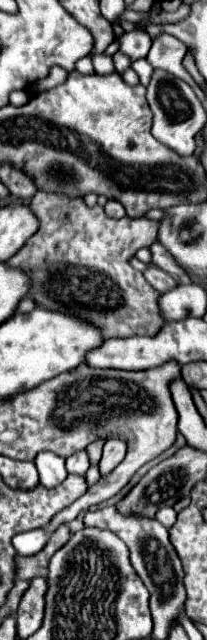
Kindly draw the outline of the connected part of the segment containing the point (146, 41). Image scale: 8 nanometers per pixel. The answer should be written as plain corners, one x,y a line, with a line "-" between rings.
132,30
132,32
124,32
120,36
114,38
120,44
120,52
126,54
130,60
138,60
144,58
150,50
150,42
152,38
148,36
148,32
144,30

